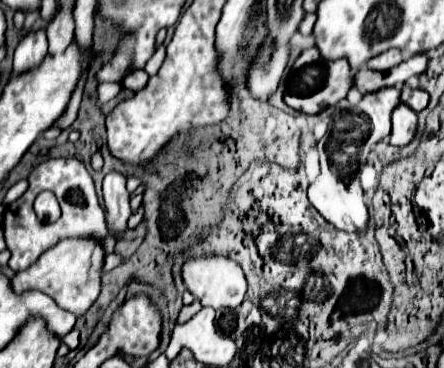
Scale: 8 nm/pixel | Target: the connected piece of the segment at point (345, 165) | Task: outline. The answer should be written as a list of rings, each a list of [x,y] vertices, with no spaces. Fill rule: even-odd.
[[[401,85],[381,89],[377,93],[365,95],[353,111],[341,111],[333,121],[329,133],[317,143],[321,173],[315,183],[309,185],[309,201],[313,207],[337,229],[347,233],[365,233],[369,225],[369,209],[365,203],[363,187],[359,183],[359,169],[367,163],[371,149],[391,133],[391,113],[397,107],[401,95]]]

